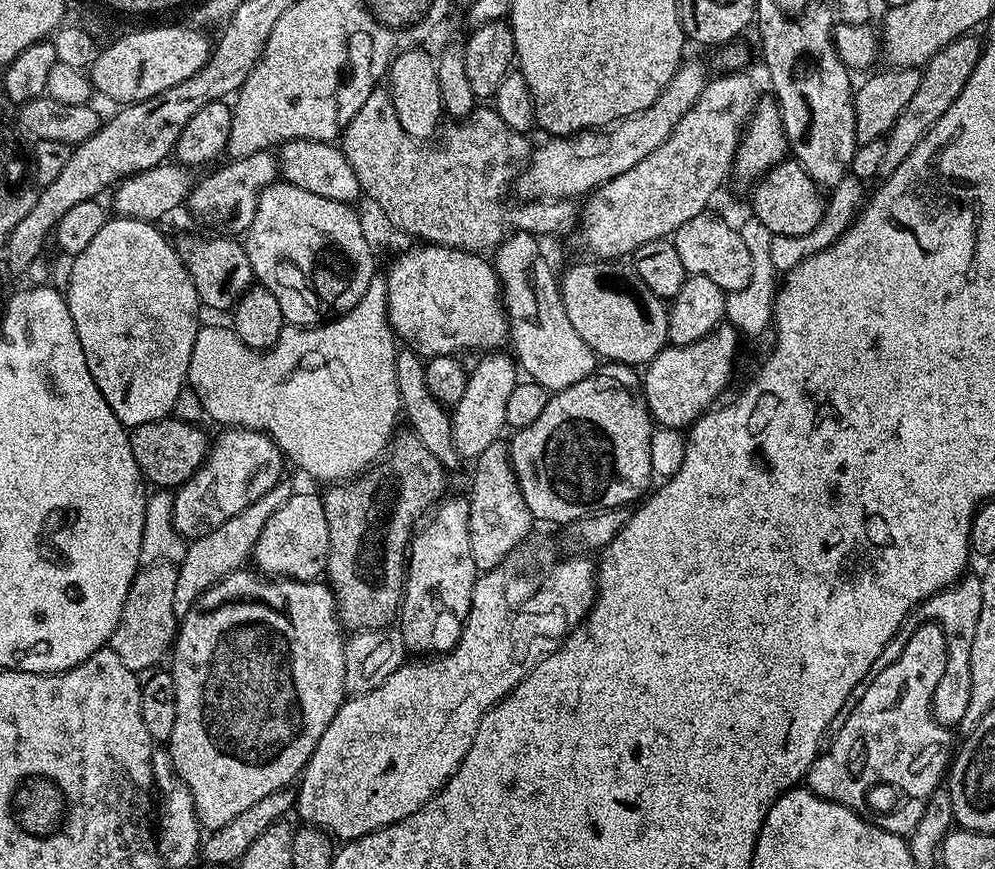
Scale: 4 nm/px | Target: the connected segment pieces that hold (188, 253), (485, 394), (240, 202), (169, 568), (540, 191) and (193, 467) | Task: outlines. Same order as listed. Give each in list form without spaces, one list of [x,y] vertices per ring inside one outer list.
[[[184,236],[180,241],[177,239],[174,244],[180,260],[194,282],[194,290],[198,294],[201,305],[205,309],[213,308],[216,312],[224,312],[227,308],[228,311],[235,309],[236,304],[247,296],[249,288],[254,284],[250,258],[246,254],[243,243],[239,239],[224,236],[216,236],[213,240],[199,240],[196,236]]]
[[[496,350],[479,357],[476,369],[473,367],[468,373],[466,394],[462,394],[451,413],[453,449],[469,458],[480,456],[486,446],[501,439],[500,431],[505,431],[506,401],[510,399],[510,390],[514,390],[518,383],[518,364],[511,355],[508,357],[504,354],[503,351]]]
[[[266,151],[255,152],[241,160],[229,159],[227,163],[221,163],[217,172],[193,187],[188,193],[186,208],[204,224],[228,224],[229,233],[244,234],[247,233],[250,222],[254,222],[261,194],[271,184],[277,183],[278,160],[271,151]]]
[[[166,562],[141,569],[132,580],[127,600],[123,604],[122,618],[108,643],[132,672],[140,674],[142,670],[153,669],[156,666],[154,664],[167,655],[175,641],[178,631],[178,617],[173,610],[176,581],[176,568]]]
[[[685,59],[672,81],[658,94],[658,98],[646,110],[617,120],[607,130],[589,130],[578,132],[575,136],[553,136],[545,139],[540,149],[528,157],[528,165],[516,177],[514,189],[524,202],[551,202],[554,200],[572,200],[587,197],[600,185],[626,174],[630,166],[638,166],[646,154],[658,150],[666,138],[682,122],[682,114],[698,102],[704,85],[708,83],[710,73],[704,69],[700,60]]]
[[[165,418],[131,429],[128,441],[130,450],[134,450],[134,462],[138,462],[141,477],[149,485],[157,484],[169,490],[175,490],[191,480],[192,475],[204,465],[210,447],[210,436],[200,428],[199,423]]]

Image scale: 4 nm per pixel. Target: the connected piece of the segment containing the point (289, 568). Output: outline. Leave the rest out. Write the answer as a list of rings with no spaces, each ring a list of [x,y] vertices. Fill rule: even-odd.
[[[312,492],[289,496],[288,501],[262,526],[262,534],[254,546],[251,559],[265,577],[285,580],[320,580],[325,575],[330,554],[330,530],[326,526],[323,499]]]

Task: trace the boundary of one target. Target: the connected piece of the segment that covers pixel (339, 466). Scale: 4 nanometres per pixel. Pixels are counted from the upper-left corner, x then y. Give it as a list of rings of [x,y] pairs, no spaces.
[[[377,274],[372,279],[372,285],[362,294],[362,302],[354,306],[345,316],[338,316],[335,320],[329,320],[319,326],[311,328],[297,328],[285,326],[280,331],[278,342],[273,348],[262,352],[256,352],[247,348],[231,327],[215,328],[214,325],[205,323],[194,338],[194,350],[190,354],[190,366],[188,367],[187,387],[192,388],[198,396],[201,406],[204,407],[204,416],[209,420],[217,420],[228,428],[249,428],[255,432],[263,432],[269,436],[289,461],[292,460],[308,476],[321,480],[321,485],[331,486],[337,482],[351,482],[362,472],[367,472],[373,464],[377,463],[387,453],[394,437],[397,435],[396,419],[401,419],[400,395],[396,385],[396,354],[398,341],[388,324],[388,282],[383,275]]]

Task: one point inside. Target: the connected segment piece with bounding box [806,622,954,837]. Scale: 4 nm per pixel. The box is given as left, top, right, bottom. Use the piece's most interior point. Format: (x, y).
(886, 762)

